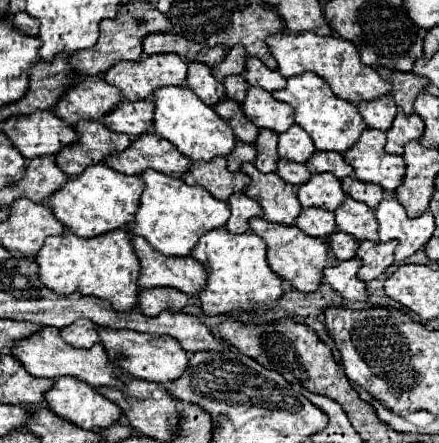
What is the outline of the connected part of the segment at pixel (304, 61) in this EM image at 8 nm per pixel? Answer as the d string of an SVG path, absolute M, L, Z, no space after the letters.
M275 33L269 35L265 41L269 45L271 55L277 59L279 73L283 77L293 77L305 71L313 71L319 77L323 77L329 83L331 91L343 101L357 105L361 101L369 101L379 95L387 95L391 91L391 83L383 81L375 69L363 65L359 61L359 53L355 45L343 37L335 37L335 35L319 37L315 33L299 33L299 35Z

